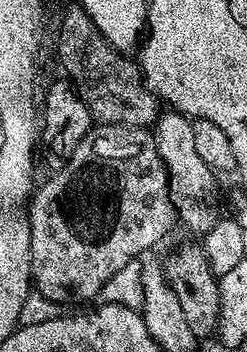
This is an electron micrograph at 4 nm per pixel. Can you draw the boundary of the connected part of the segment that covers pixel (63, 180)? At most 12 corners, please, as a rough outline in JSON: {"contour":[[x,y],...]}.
{"contour":[[90,127],[27,207],[31,283],[96,300],[178,222],[138,128]]}

